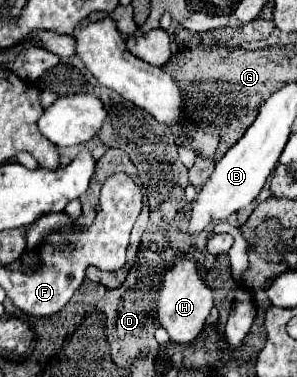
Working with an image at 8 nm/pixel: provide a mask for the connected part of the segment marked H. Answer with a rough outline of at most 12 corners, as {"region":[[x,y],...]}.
{"region":[[197,264],[167,270],[157,318],[171,342],[203,332],[213,292]]}

